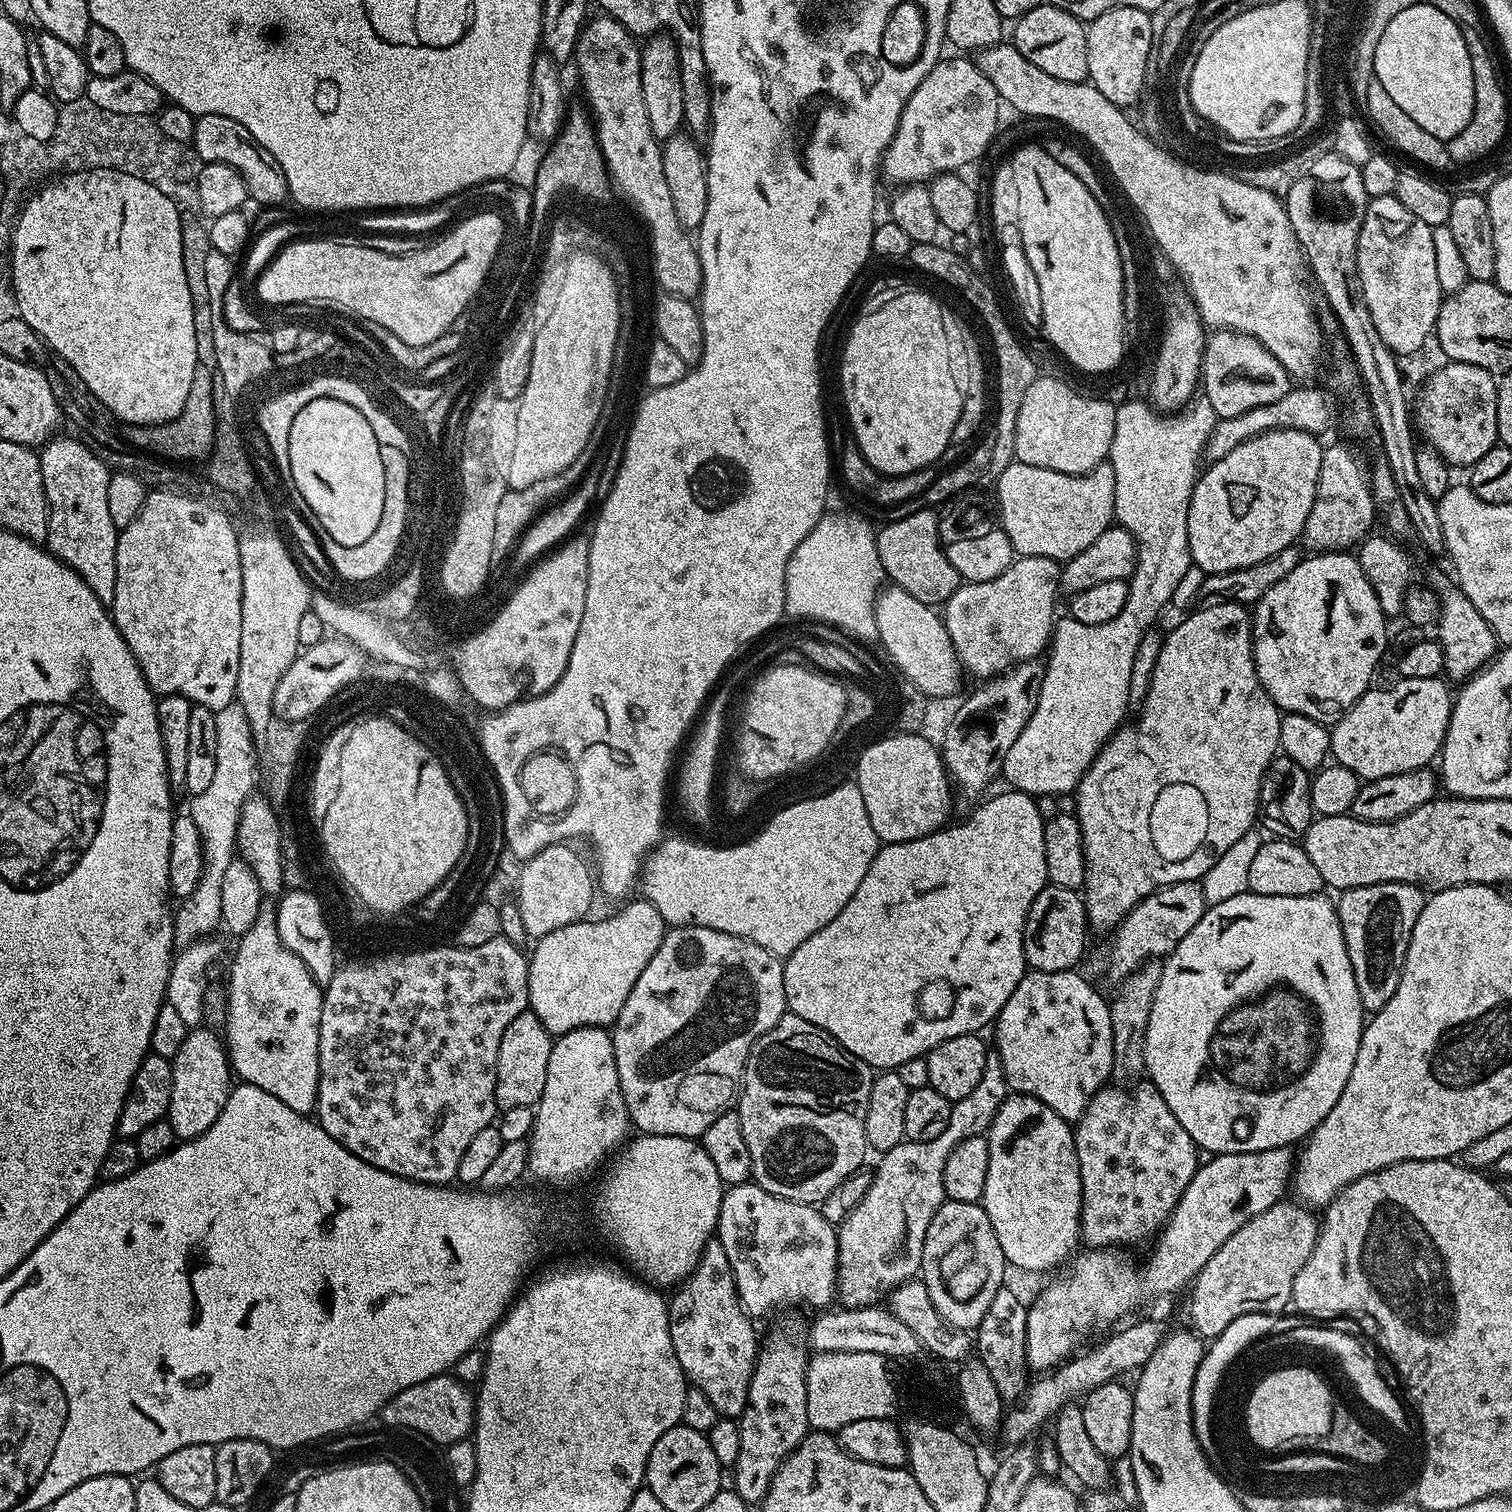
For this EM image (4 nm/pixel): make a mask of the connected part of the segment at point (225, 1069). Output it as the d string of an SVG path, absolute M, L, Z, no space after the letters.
M196 1026L189 1030L178 1054L171 1060L172 1089L166 1118L170 1126L174 1126L174 1134L180 1142L197 1140L206 1130L210 1130L210 1126L214 1126L214 1118L222 1114L234 1084L225 1041L204 1027Z

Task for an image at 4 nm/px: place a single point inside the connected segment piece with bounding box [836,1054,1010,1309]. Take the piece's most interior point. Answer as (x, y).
(879, 1244)

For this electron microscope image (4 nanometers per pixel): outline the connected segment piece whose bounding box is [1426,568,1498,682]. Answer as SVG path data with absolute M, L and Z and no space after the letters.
M1436 568L1430 569L1426 585L1437 595L1440 603L1440 616L1434 623L1434 631L1436 630L1435 635L1442 646L1444 672L1446 676L1449 676L1447 677L1449 681L1463 682L1469 676L1475 676L1485 664L1494 659L1498 651L1496 635L1494 630L1490 630L1486 618L1478 614L1474 602L1466 598L1466 594L1449 573L1447 576L1446 573L1439 572Z

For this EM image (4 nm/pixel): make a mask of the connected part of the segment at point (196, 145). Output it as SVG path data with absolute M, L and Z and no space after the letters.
M206 114L195 117L192 125L190 148L204 164L225 164L234 170L246 182L249 197L255 199L260 206L280 206L289 199L286 174L278 162L274 162L274 154L256 143L254 134L242 126L242 122L234 122L234 118L226 118L222 114Z

